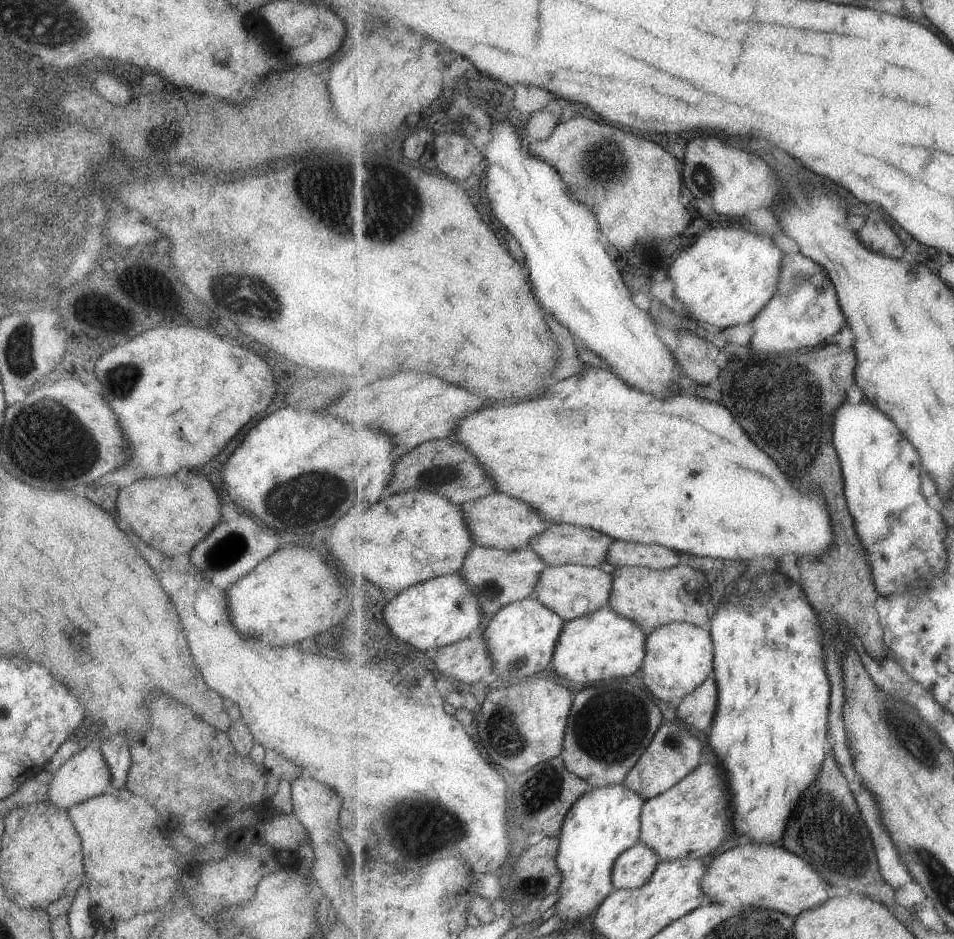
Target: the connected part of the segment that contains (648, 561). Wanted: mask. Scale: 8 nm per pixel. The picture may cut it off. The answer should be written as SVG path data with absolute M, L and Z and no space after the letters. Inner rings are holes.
M615 539L607 561L615 567L639 566L657 570L675 568L683 561L676 550L661 545L647 545Z

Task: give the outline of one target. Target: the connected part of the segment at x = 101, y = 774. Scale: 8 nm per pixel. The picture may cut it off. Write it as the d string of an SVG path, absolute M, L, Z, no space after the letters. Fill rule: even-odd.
M87 744L81 747L77 752L71 754L57 770L54 770L52 775L53 778L51 778L49 788L47 788L47 802L61 810L67 810L75 804L93 798L93 796L111 794L114 791L110 783L109 767L98 745Z

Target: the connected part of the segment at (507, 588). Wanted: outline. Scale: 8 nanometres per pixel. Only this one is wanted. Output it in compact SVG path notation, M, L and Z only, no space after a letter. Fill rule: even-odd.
M475 545L465 558L460 573L469 582L471 592L478 595L483 603L497 600L501 606L507 606L511 602L534 596L537 584L541 580L541 572L547 568L548 564L529 547L509 551Z

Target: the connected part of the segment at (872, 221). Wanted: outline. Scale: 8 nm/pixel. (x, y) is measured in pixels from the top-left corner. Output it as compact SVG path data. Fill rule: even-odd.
M873 216L867 220L865 228L862 228L858 233L861 242L873 252L881 252L881 254L895 258L895 260L903 258L905 246L901 242L901 238L897 236L897 232L891 228L891 224L887 224L885 220L878 221Z

